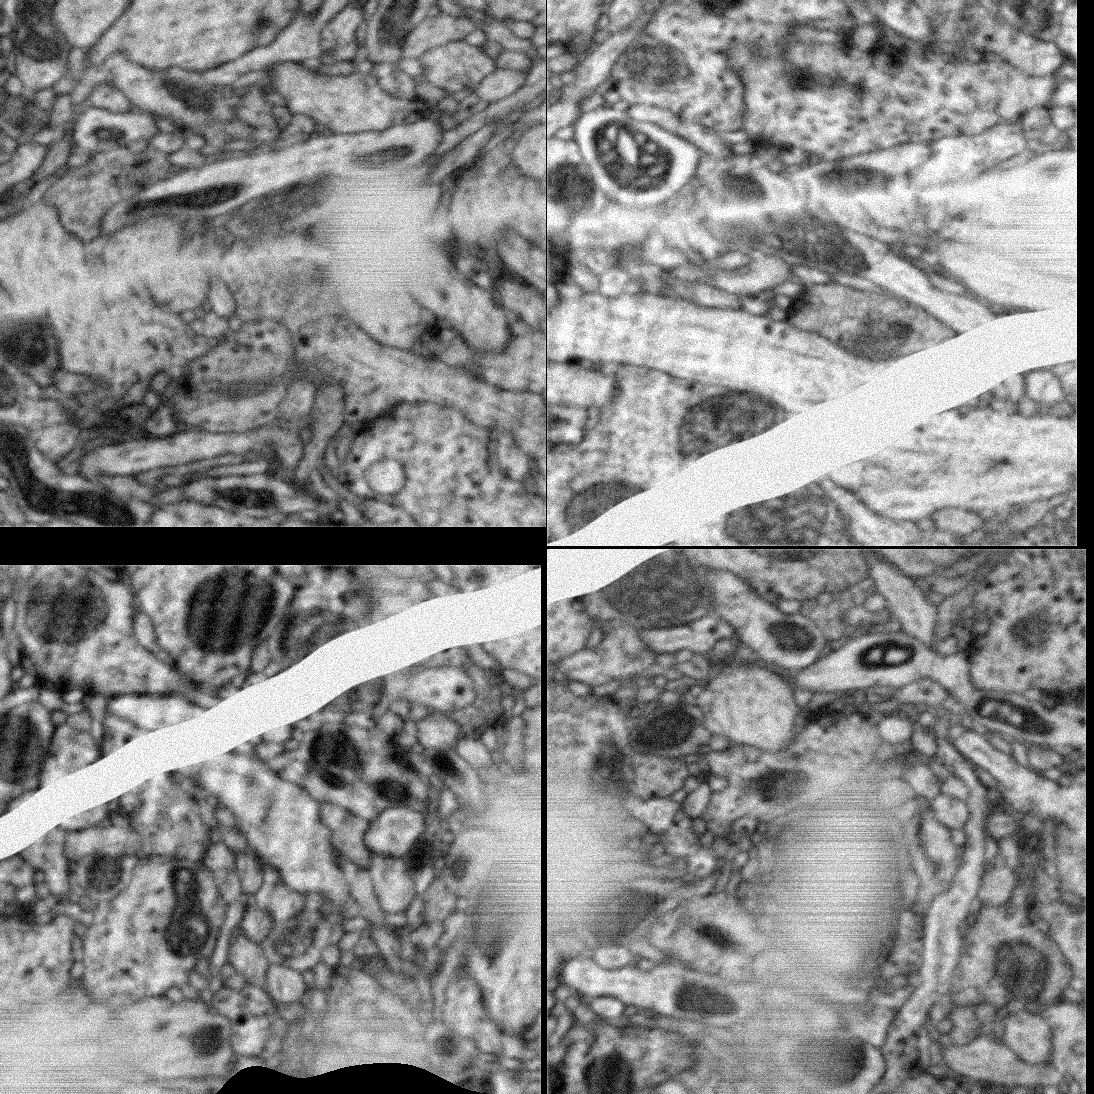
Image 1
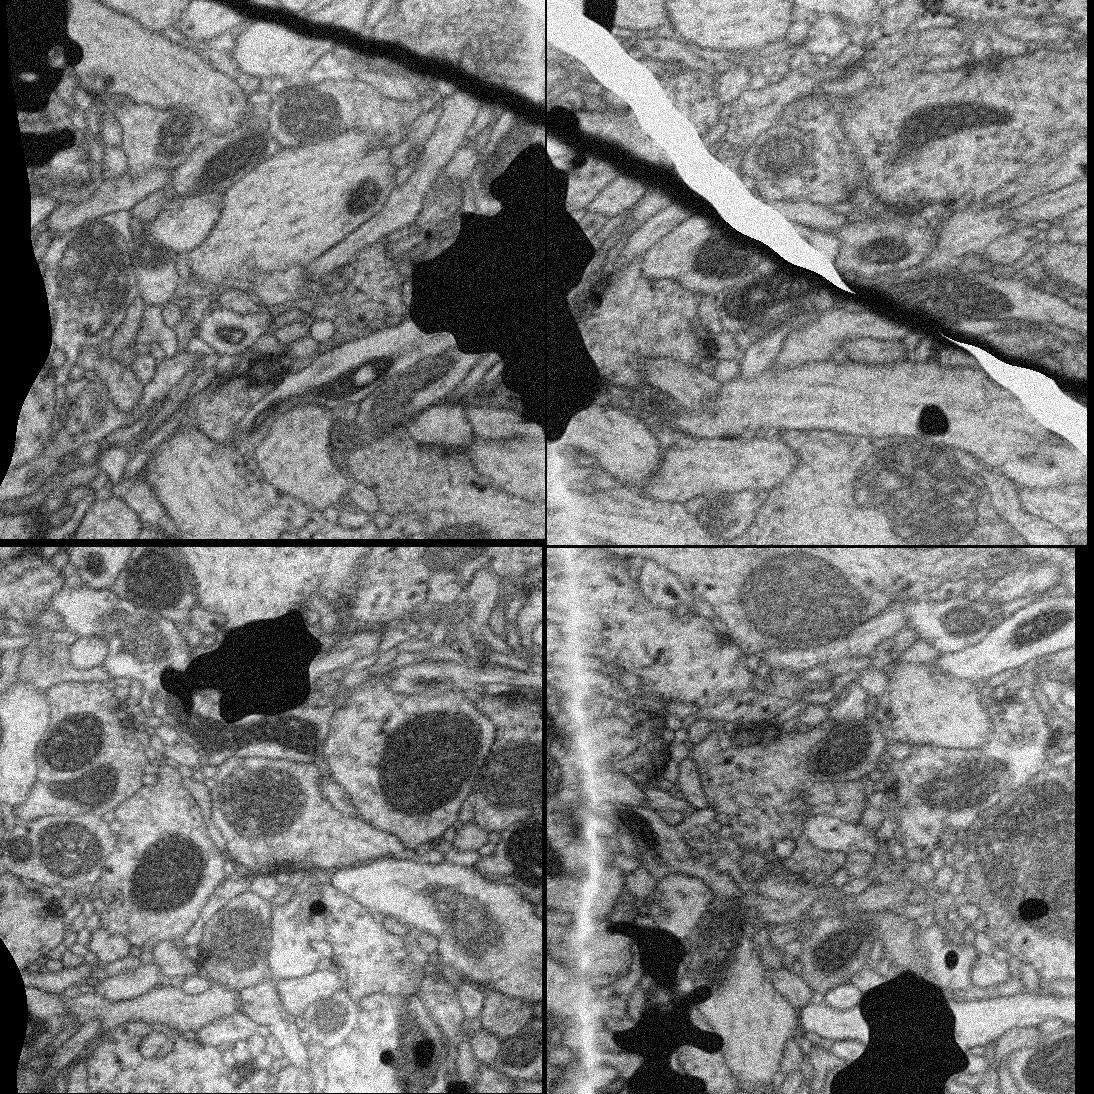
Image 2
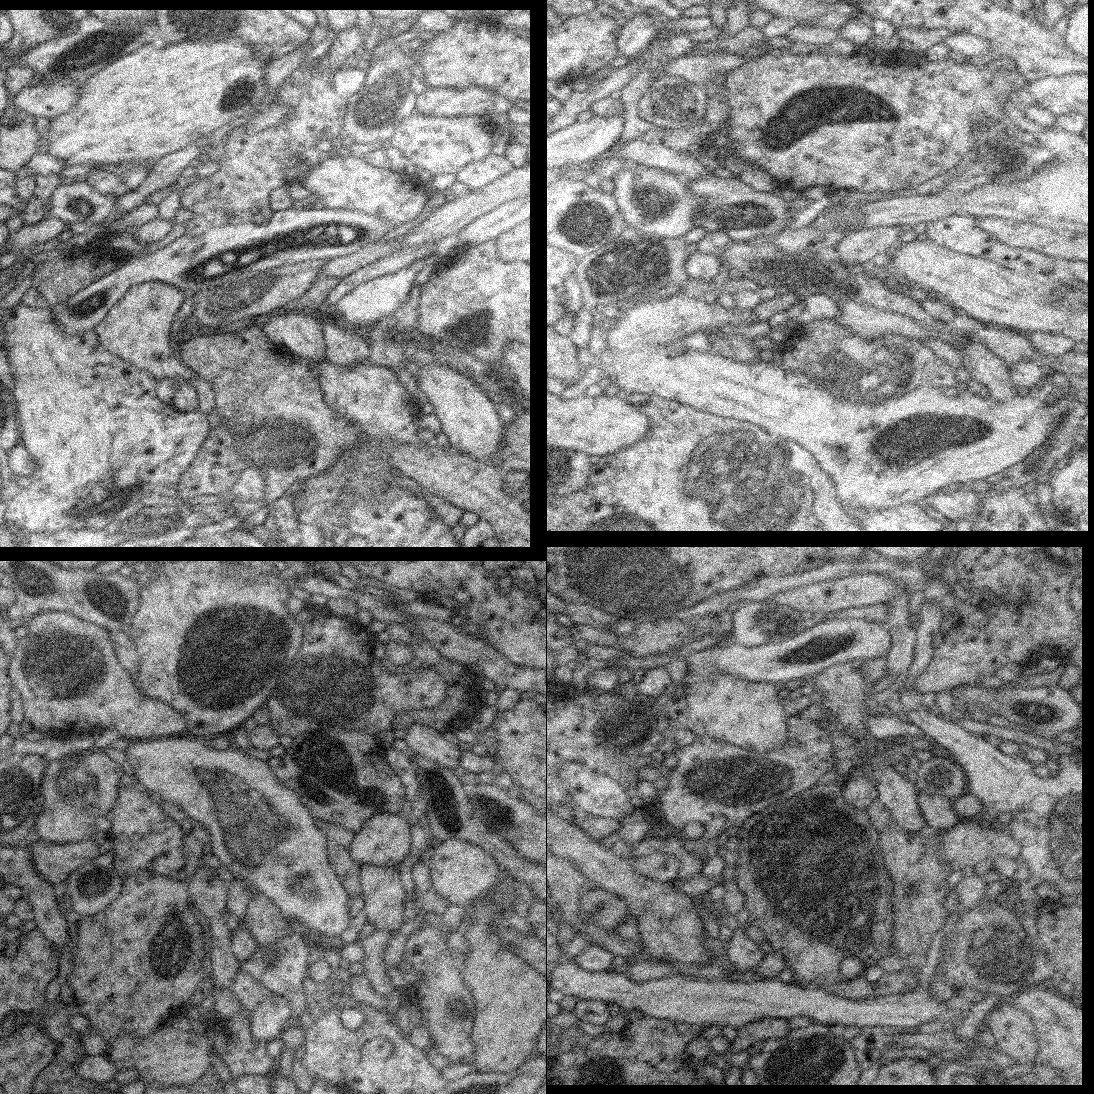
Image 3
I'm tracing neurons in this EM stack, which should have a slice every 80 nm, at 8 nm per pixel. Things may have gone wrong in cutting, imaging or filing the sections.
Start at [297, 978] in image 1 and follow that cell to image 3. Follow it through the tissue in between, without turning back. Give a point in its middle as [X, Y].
[272, 1015]

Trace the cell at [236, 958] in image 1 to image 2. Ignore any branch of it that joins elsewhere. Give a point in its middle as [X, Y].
[494, 1087]

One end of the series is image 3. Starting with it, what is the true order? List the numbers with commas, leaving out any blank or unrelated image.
3, 2, 1

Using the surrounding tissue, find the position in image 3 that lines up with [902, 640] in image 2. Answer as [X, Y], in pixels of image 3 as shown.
[707, 627]

